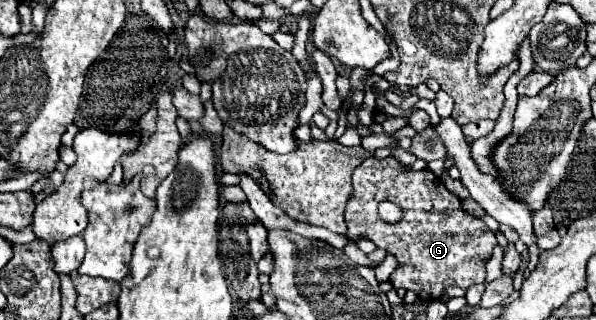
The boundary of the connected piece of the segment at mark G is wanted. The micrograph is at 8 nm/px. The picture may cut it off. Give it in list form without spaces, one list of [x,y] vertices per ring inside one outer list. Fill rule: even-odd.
[[[370,157],[360,167],[356,167],[352,175],[352,183],[354,183],[354,195],[346,207],[348,235],[354,241],[358,241],[356,235],[366,235],[378,249],[384,249],[398,259],[398,269],[390,275],[394,289],[410,289],[420,299],[432,301],[432,299],[440,299],[446,287],[458,285],[466,289],[470,285],[484,283],[484,259],[492,255],[492,249],[496,247],[496,235],[490,231],[482,219],[470,217],[462,209],[462,201],[444,187],[440,177],[436,177],[428,169],[402,171],[402,163],[398,163],[392,157],[386,157],[386,159]],[[380,201],[392,201],[400,205],[404,209],[404,219],[396,225],[384,223],[376,211]]]

